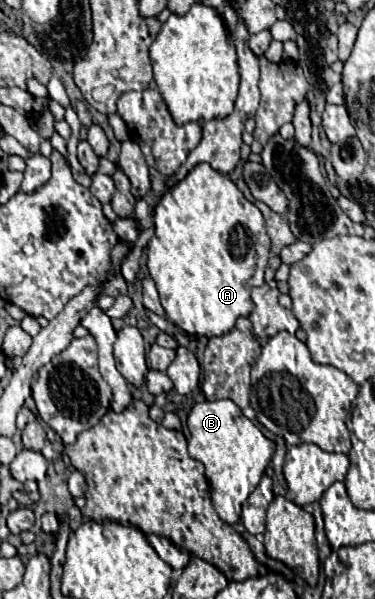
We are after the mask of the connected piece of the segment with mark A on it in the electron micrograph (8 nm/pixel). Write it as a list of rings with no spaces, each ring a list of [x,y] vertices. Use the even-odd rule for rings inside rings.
[[[198,164],[190,170],[182,182],[162,194],[154,208],[154,236],[148,242],[148,272],[156,282],[166,318],[186,334],[214,338],[228,334],[240,316],[250,316],[254,310],[250,290],[264,284],[268,256],[270,238],[262,212],[242,196],[228,176],[212,170],[208,164]]]

